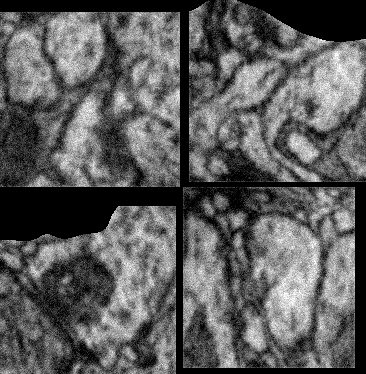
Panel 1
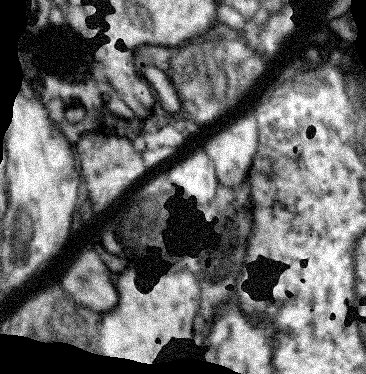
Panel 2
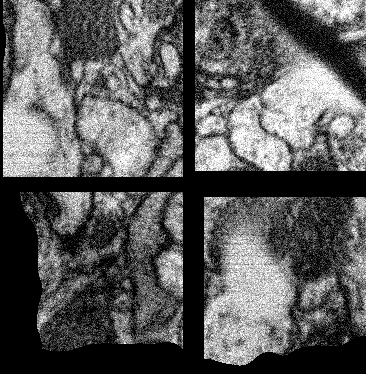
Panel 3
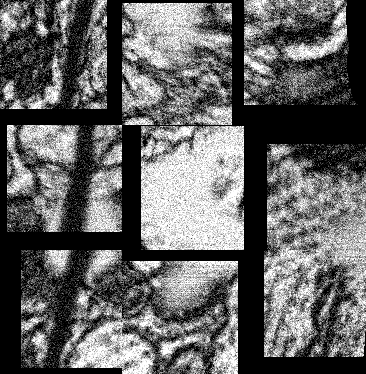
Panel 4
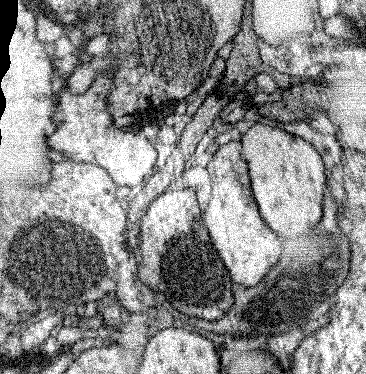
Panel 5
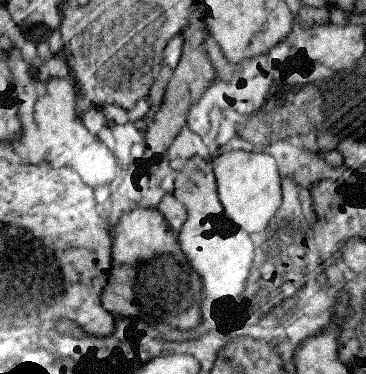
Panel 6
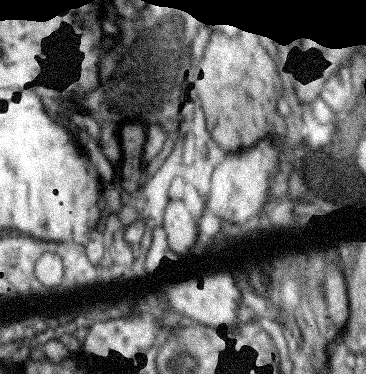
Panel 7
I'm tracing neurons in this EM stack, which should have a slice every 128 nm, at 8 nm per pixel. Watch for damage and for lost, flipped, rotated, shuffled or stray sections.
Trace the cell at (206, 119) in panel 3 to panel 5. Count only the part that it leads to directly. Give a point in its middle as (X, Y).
(197, 178)

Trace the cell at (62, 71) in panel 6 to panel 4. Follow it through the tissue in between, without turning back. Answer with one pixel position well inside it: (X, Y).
(8, 92)

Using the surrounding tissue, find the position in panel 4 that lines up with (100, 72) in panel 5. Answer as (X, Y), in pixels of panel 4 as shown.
(41, 60)

